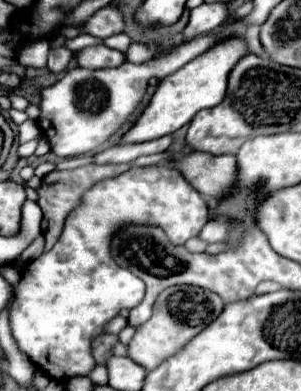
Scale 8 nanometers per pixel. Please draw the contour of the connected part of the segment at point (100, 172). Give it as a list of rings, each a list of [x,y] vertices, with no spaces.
[[[131,163],[125,165],[85,165],[79,169],[71,169],[71,171],[51,171],[49,175],[43,177],[43,185],[37,189],[39,191],[39,205],[43,209],[43,237],[45,237],[45,251],[49,251],[55,241],[59,239],[61,231],[63,231],[63,221],[65,217],[79,205],[79,197],[81,193],[85,193],[93,183],[107,179],[107,177],[117,177],[125,171],[131,169]]]

